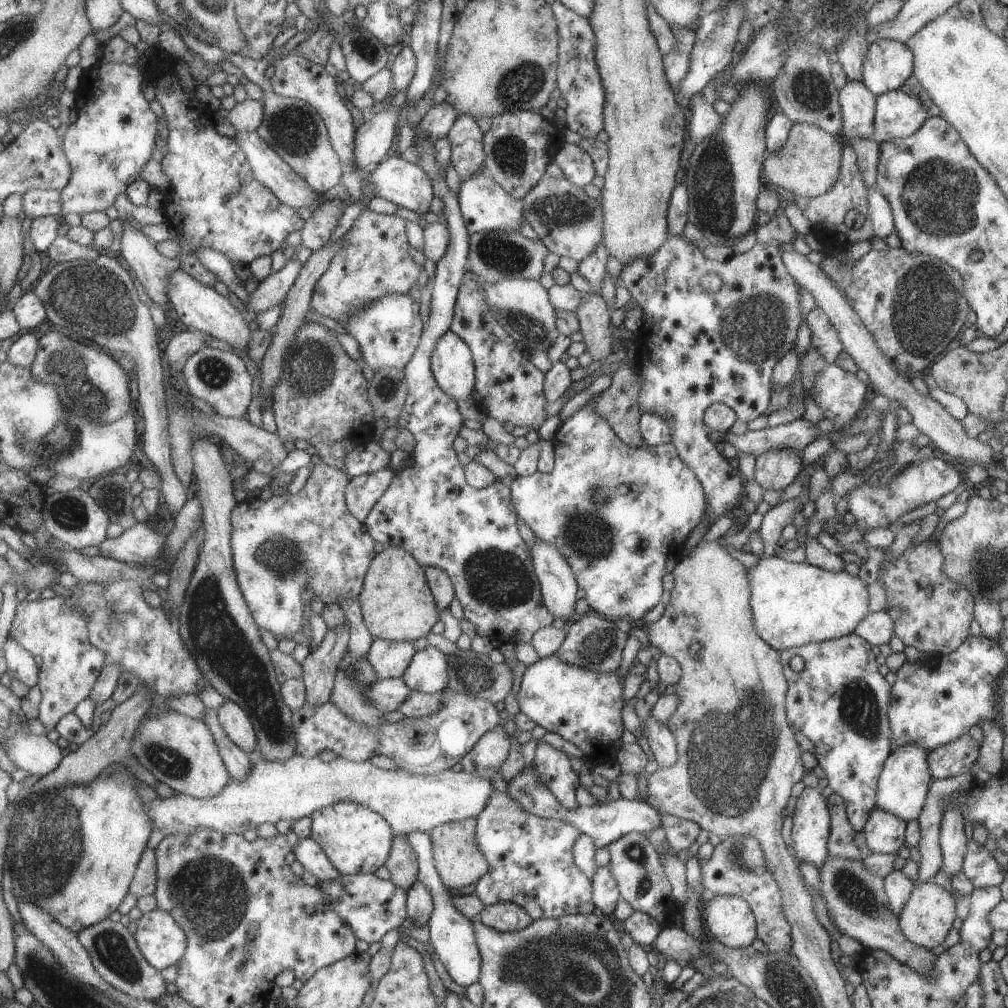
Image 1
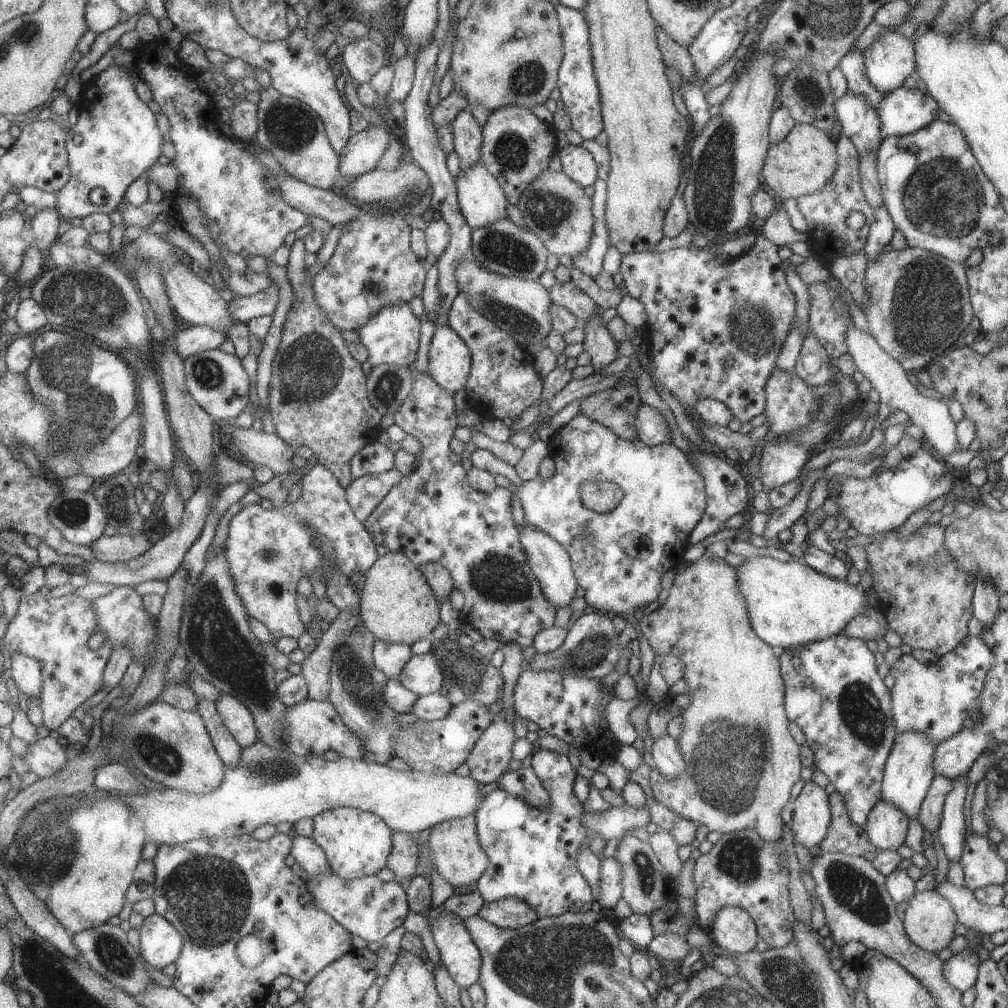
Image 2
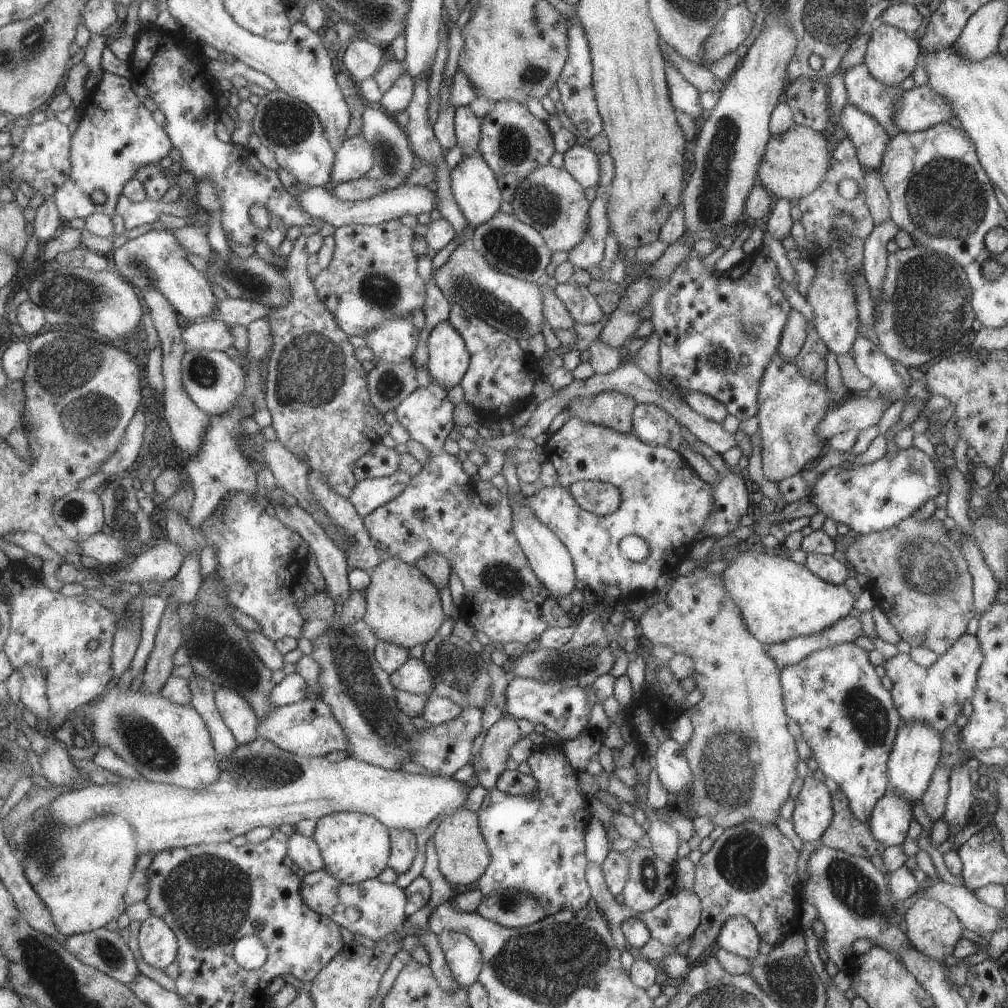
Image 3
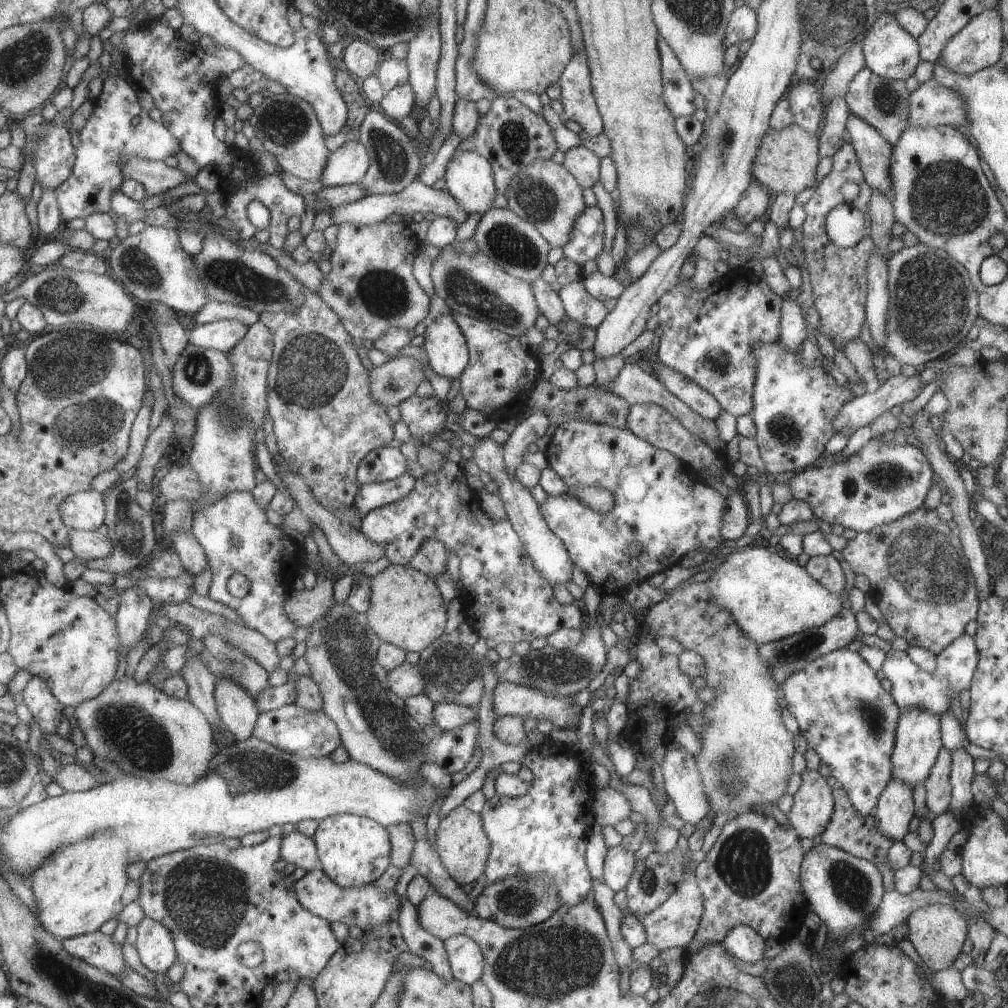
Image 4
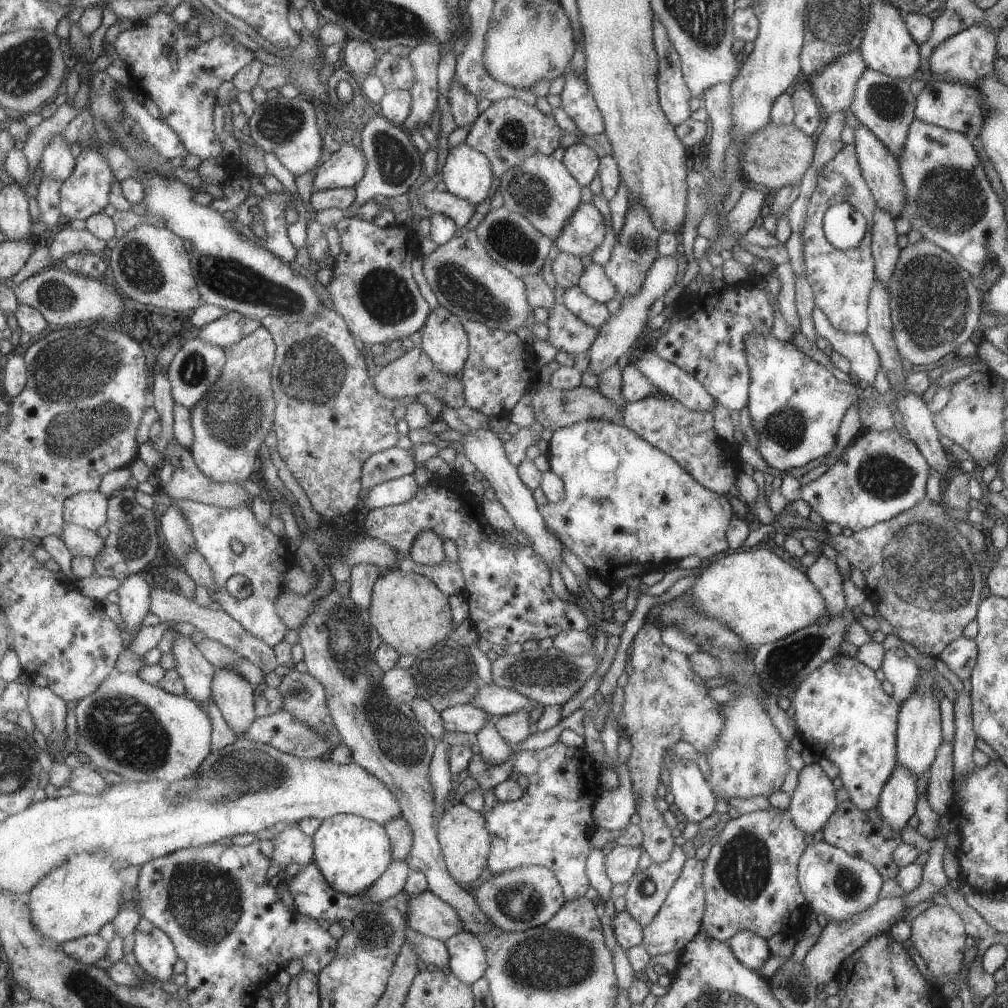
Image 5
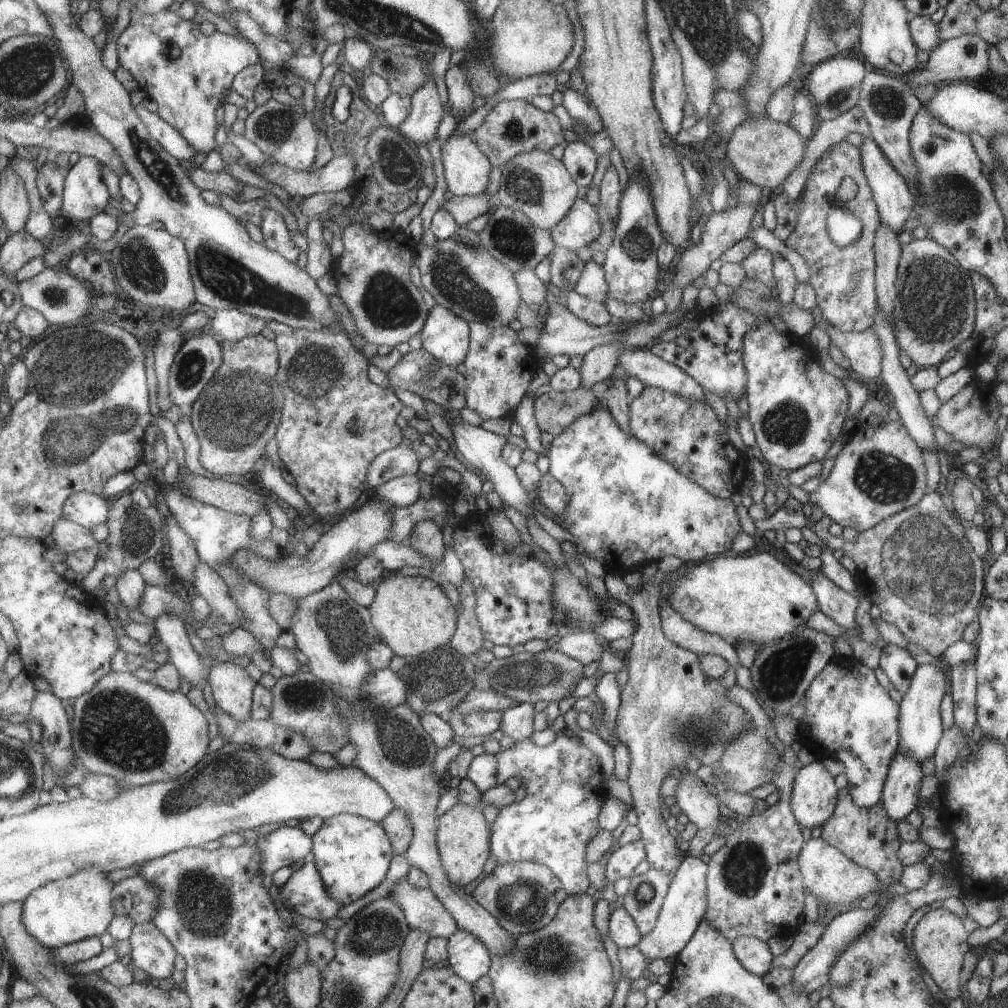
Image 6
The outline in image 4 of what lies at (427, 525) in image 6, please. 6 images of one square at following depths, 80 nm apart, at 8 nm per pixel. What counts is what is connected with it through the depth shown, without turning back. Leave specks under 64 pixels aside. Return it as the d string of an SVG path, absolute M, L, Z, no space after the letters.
M423 539L408 564L411 569L433 578L445 571L445 559L448 554L442 542L435 539Z

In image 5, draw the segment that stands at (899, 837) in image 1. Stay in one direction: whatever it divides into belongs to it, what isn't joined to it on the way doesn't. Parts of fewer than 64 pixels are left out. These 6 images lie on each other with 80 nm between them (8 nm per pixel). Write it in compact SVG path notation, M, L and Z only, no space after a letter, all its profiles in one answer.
M896 762L879 795L878 811L882 819L896 831L900 832L915 812L915 801L918 798L916 780L913 773Z

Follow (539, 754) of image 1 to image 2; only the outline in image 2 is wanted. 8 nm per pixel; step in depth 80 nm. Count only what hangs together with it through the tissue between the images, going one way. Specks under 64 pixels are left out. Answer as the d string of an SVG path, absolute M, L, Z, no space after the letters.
M534 749L531 754L531 767L542 787L548 792L550 803L547 808L537 808L527 804L522 798L510 795L501 788L486 794L474 812L476 835L483 852L487 855L487 868L475 881L476 890L484 902L514 896L527 902L539 917L552 917L561 913L588 911L595 899L587 881L581 876L576 863L576 854L581 843L586 840L587 829L581 824L584 814L582 803L573 793L573 781L577 775L568 761L568 756L547 749Z

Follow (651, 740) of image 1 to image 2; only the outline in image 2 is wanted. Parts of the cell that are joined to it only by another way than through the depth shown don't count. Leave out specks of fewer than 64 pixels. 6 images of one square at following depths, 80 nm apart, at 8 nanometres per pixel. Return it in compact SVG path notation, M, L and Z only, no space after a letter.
M668 734L654 739L650 754L655 768L666 779L679 777L686 767L677 741Z

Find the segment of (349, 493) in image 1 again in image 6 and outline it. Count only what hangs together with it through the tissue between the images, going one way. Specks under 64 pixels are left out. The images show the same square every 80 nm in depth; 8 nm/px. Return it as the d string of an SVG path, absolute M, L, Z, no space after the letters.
M405 475L390 479L375 488L375 496L379 496L389 506L405 507L419 498L421 492L421 475Z

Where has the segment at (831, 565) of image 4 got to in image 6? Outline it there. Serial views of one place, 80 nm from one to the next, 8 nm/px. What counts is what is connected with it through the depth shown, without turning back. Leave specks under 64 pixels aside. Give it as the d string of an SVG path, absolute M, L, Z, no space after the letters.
M821 568L815 572L810 586L817 600L818 610L821 613L845 630L855 628L855 609L858 606L858 600L855 596L851 596L851 594L845 593L843 589L837 588L823 574Z

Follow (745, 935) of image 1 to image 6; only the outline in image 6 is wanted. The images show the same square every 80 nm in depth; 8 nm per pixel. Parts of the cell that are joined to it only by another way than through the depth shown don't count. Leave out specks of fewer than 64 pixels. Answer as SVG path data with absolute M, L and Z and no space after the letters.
M739 936L730 942L735 959L751 974L763 977L772 969L771 960L773 956L762 942L754 937Z

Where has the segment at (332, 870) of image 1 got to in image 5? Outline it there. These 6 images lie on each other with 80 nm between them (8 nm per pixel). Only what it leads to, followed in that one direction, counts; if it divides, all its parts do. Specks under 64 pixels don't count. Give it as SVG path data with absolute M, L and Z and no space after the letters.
M287 824L271 839L271 842L274 850L269 865L276 864L280 869L287 869L287 864L305 867L312 862L312 838L303 834L295 824Z

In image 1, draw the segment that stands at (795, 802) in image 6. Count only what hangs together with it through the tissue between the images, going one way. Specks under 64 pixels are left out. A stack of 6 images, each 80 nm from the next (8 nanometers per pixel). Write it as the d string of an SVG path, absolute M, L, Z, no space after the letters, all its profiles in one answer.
M805 787L795 798L792 812L792 846L799 861L818 868L828 854L826 840L830 831L830 816L826 798L819 787Z

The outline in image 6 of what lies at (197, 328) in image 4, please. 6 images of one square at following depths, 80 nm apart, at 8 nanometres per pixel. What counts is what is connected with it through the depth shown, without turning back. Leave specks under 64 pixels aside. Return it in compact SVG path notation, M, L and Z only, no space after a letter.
M219 309L205 331L219 343L223 340L237 342L241 338L260 334L264 327L264 319L247 316L239 310Z

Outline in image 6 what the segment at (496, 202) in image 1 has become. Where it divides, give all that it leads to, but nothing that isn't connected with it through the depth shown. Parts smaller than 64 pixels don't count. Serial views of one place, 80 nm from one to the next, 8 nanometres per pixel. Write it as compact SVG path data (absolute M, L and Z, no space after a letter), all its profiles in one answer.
M455 130L440 146L445 184L456 196L485 192L492 168L471 136L473 133L459 134Z

